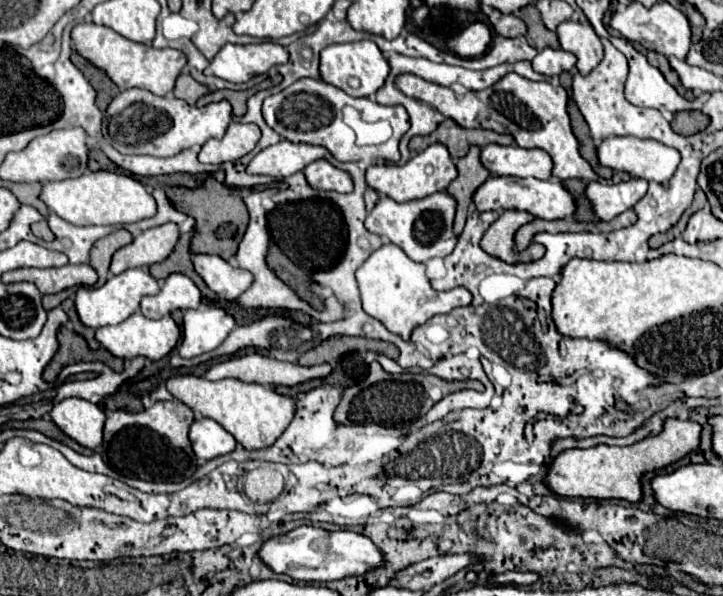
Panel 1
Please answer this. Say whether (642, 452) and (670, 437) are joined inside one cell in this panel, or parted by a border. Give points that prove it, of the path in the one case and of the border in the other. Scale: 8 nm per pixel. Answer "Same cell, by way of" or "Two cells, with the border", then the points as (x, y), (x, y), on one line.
Same cell, by way of (656, 445)

